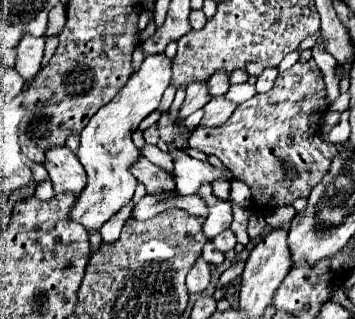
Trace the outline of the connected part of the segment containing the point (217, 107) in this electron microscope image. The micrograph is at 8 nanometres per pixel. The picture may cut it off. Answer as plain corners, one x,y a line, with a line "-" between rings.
213,97
213,99
203,107
205,115
203,115
203,119
201,119
201,125
205,125
205,127
223,125
223,123
231,117
231,113
233,113
235,109
237,109
237,105
231,103
231,101
227,101
225,97

